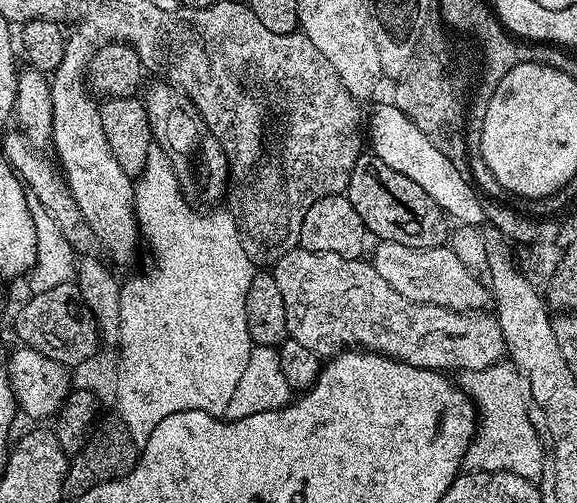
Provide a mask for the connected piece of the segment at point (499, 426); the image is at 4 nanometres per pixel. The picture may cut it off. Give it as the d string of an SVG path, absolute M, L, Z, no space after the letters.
M509 359L497 361L492 367L461 370L456 383L466 392L478 411L478 428L466 452L465 468L480 473L515 473L531 479L541 478L546 453L536 427L532 427L526 383Z

